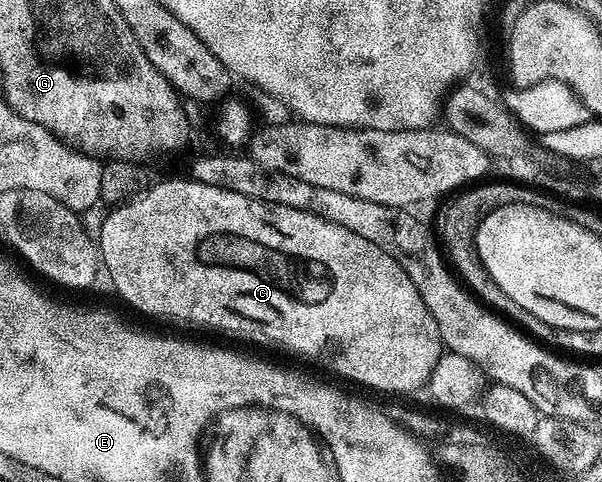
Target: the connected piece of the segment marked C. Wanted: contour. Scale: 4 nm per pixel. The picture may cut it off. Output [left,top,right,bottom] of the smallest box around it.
[99,178,443,394]

